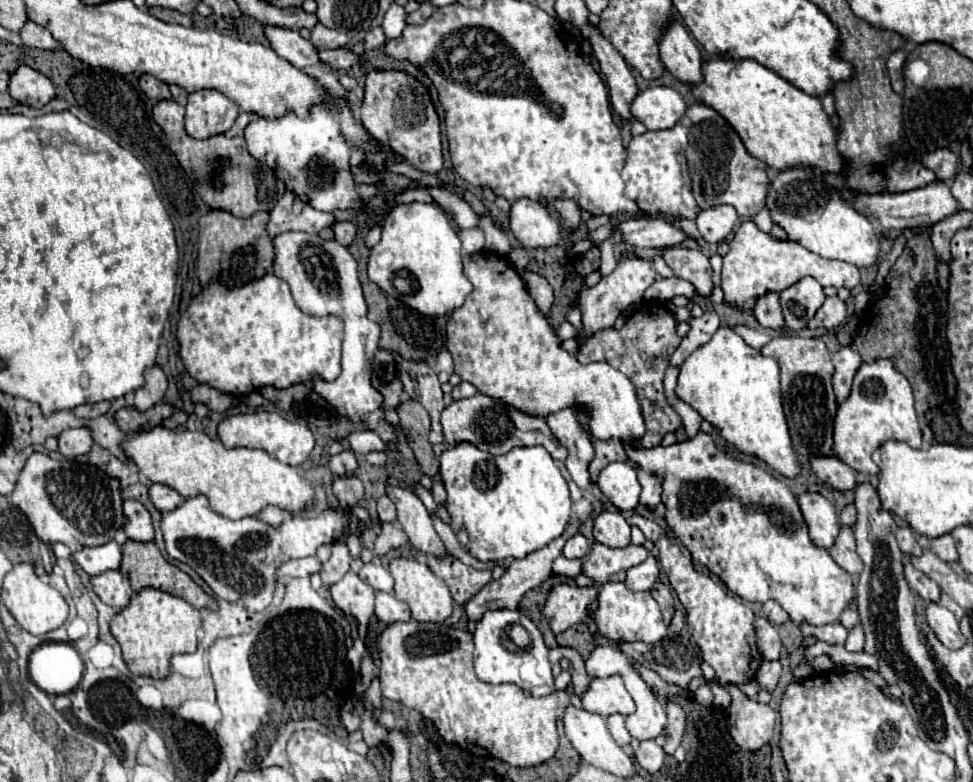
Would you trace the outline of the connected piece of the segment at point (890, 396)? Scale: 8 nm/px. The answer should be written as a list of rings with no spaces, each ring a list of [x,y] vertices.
[[[876,360],[874,364],[860,366],[850,396],[838,406],[834,418],[834,452],[842,462],[862,474],[878,474],[878,466],[870,454],[886,440],[902,440],[912,448],[920,448],[922,432],[918,428],[910,382],[894,370],[890,360]]]

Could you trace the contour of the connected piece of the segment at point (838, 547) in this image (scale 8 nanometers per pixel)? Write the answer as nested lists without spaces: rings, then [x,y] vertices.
[[[840,528],[840,534],[838,534],[834,546],[830,548],[830,556],[848,574],[856,576],[862,572],[862,562],[856,554],[856,542],[854,542],[854,530],[852,528]]]

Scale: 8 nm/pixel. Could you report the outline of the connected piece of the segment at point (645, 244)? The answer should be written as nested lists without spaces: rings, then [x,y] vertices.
[[[634,218],[634,220],[626,220],[626,222],[618,224],[614,230],[620,232],[622,240],[634,248],[668,248],[674,244],[680,244],[686,238],[686,234],[682,230],[676,230],[672,224],[668,224],[664,220],[638,220],[638,218]]]

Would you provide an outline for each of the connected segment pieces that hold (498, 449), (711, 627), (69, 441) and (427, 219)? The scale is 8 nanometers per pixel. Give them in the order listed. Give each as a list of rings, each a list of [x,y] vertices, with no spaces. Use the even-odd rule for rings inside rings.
[[[476,394],[466,400],[456,400],[448,408],[444,408],[442,428],[444,428],[444,438],[450,446],[470,442],[476,448],[480,448],[488,454],[494,454],[494,456],[502,456],[506,452],[510,452],[512,448],[520,448],[520,446],[544,446],[554,460],[564,462],[568,458],[566,446],[562,446],[552,436],[544,418],[520,412],[514,406],[508,406],[502,400],[494,400],[486,394]]]
[[[630,516],[630,524],[638,526],[644,534],[648,534],[648,540],[654,542],[658,550],[658,560],[664,568],[664,572],[670,578],[670,584],[686,608],[686,622],[690,628],[690,634],[694,636],[696,644],[702,650],[702,660],[710,664],[716,672],[716,678],[722,684],[740,684],[754,680],[754,674],[760,666],[760,654],[756,650],[756,634],[754,634],[754,614],[744,602],[736,596],[730,596],[724,592],[724,588],[714,582],[708,574],[698,572],[692,566],[692,560],[686,558],[680,550],[680,544],[672,534],[668,534],[664,528],[660,528],[654,520],[648,520],[644,516]]]
[[[74,428],[74,430],[64,430],[58,436],[60,452],[64,458],[78,458],[82,454],[88,454],[92,448],[92,434],[86,428]]]
[[[422,202],[398,204],[382,224],[382,240],[370,250],[368,276],[390,296],[398,298],[400,302],[418,310],[420,314],[446,316],[446,314],[452,314],[456,308],[460,308],[464,304],[464,298],[472,290],[472,284],[464,276],[460,250],[462,250],[462,244],[460,244],[458,234],[454,232],[448,218],[438,208],[434,208],[432,204],[422,204]]]

